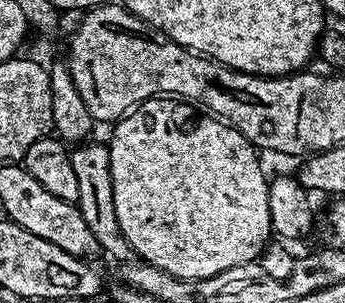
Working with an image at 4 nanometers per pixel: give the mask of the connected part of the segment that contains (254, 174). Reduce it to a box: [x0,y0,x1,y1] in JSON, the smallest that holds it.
[107,95,273,281]

